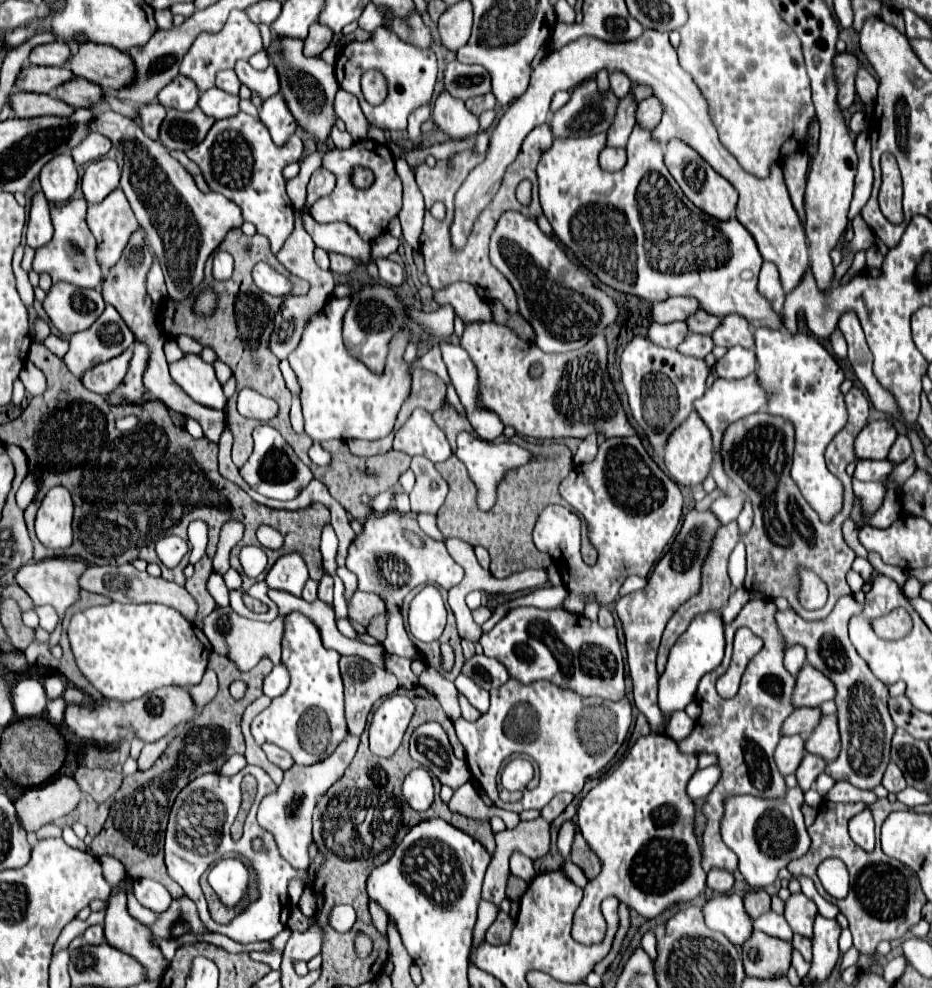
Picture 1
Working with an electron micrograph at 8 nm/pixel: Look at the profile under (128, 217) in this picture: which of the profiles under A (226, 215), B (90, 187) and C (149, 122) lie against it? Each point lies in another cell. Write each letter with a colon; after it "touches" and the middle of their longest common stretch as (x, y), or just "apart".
A: touches (131, 207)
B: touches (105, 197)
C: apart

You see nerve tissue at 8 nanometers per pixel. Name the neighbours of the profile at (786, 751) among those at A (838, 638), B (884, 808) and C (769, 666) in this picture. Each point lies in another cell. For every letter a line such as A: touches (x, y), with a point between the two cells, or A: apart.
A: apart
B: apart
C: touches (773, 757)

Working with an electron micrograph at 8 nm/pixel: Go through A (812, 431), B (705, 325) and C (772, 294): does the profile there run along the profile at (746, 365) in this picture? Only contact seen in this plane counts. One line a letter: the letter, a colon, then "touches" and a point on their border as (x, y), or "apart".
A: touches (755, 360)
B: apart
C: apart

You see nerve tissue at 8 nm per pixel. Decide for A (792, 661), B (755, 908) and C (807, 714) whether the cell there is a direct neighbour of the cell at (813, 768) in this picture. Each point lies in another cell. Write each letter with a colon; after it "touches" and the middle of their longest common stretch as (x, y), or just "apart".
A: apart
B: apart
C: apart

